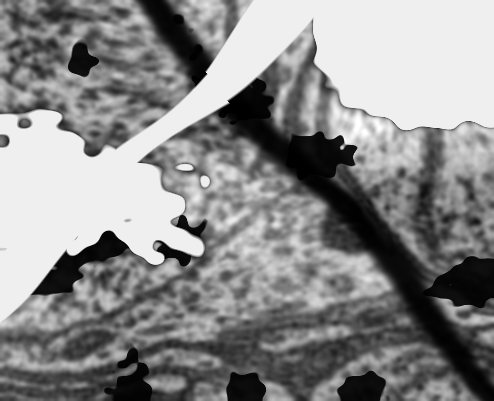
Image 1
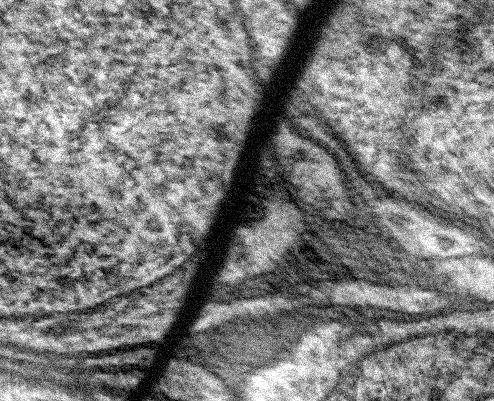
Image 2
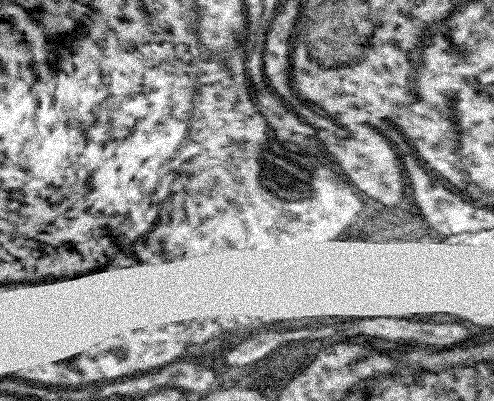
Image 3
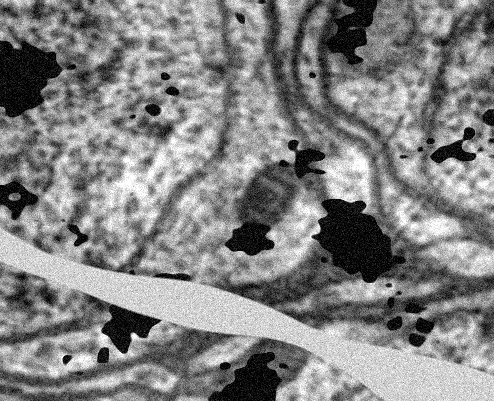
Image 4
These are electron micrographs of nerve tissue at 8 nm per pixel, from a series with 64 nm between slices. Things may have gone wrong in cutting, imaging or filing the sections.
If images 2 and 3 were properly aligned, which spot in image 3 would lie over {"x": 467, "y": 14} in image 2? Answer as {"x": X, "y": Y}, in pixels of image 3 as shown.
{"x": 451, "y": 15}

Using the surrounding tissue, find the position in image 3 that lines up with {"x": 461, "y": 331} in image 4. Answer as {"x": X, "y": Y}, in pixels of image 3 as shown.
{"x": 472, "y": 381}

